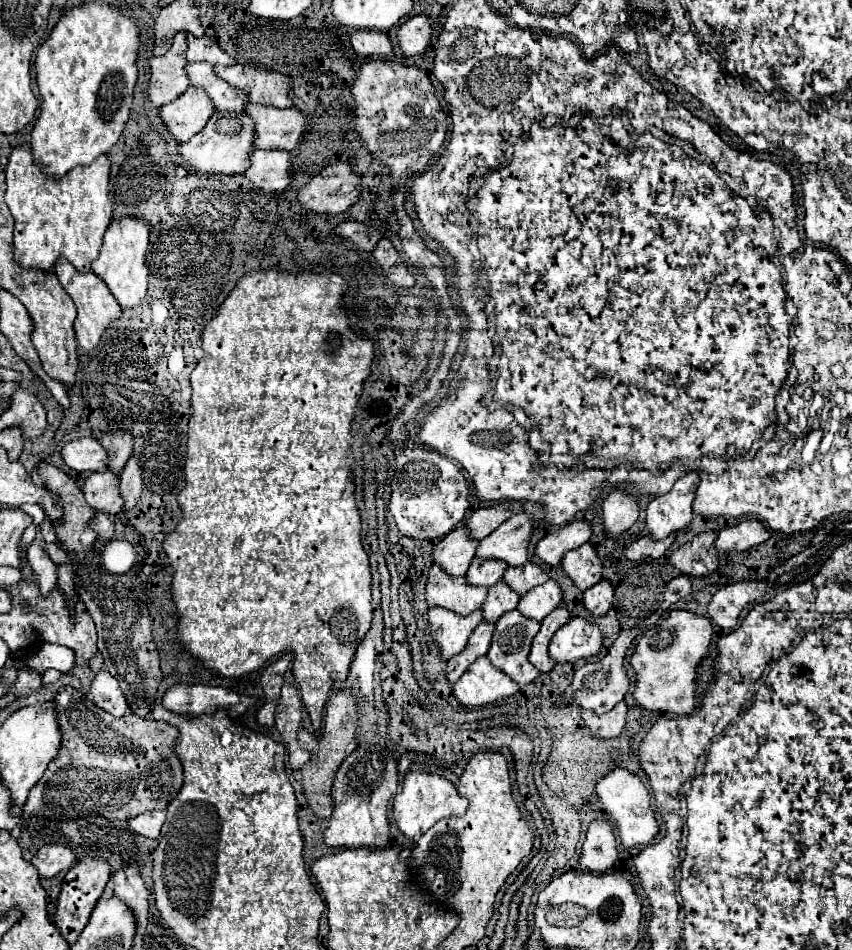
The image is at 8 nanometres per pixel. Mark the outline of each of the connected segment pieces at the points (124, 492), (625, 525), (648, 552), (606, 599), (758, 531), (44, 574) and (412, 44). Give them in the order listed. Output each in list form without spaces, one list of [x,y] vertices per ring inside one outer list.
[[[131,457],[129,463],[123,469],[121,475],[121,497],[123,497],[123,507],[121,509],[133,509],[133,505],[137,505],[137,497],[141,497],[141,489],[145,489],[145,481],[141,481],[141,467],[139,463]]]
[[[613,491],[609,497],[603,501],[603,531],[605,537],[613,539],[625,533],[639,517],[639,505],[637,501],[623,493],[623,491]]]
[[[669,535],[661,541],[653,541],[651,537],[641,537],[637,541],[633,541],[627,549],[625,549],[625,557],[629,561],[641,561],[641,559],[659,559],[665,555],[665,551],[669,549],[669,545],[673,543],[675,535]]]
[[[599,581],[587,591],[583,591],[583,607],[589,611],[589,615],[605,615],[613,603],[613,585],[609,581]]]
[[[757,519],[741,521],[733,527],[725,527],[715,537],[717,551],[745,551],[769,539],[769,531]]]
[[[37,525],[37,535],[35,535],[33,543],[27,547],[27,561],[37,577],[37,587],[41,591],[41,595],[47,597],[53,591],[57,577],[55,577],[55,563],[45,553],[45,539],[41,533],[41,525]]]
[[[425,15],[409,17],[405,23],[397,27],[397,43],[403,53],[403,57],[413,57],[425,51],[429,45],[431,35],[431,23]]]

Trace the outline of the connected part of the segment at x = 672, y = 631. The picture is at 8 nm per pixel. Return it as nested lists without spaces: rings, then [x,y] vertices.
[[[671,611],[653,631],[641,637],[629,659],[635,671],[633,699],[649,711],[689,715],[695,709],[695,667],[707,655],[711,635],[713,627],[707,617],[691,611]]]

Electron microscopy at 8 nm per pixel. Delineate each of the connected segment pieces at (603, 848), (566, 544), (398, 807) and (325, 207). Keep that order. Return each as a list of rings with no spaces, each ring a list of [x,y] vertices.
[[[593,821],[587,829],[579,855],[579,867],[591,873],[607,873],[617,859],[617,841],[609,821]]]
[[[573,521],[545,535],[535,545],[535,557],[549,567],[557,567],[567,551],[581,547],[583,543],[589,541],[589,537],[591,537],[591,525],[587,521]]]
[[[409,773],[403,781],[401,791],[395,795],[393,801],[393,819],[399,831],[409,841],[417,841],[437,821],[445,817],[461,817],[465,815],[465,811],[467,811],[467,799],[459,797],[455,785],[439,775],[429,775],[429,773]]]
[[[335,163],[301,187],[297,201],[315,215],[337,215],[347,211],[359,197],[359,177],[347,163]]]

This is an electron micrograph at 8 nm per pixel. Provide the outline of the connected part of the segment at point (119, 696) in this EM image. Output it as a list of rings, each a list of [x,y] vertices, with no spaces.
[[[99,671],[95,675],[91,689],[89,689],[89,697],[97,707],[105,709],[113,717],[125,715],[125,709],[127,709],[125,695],[119,687],[119,681],[109,671]]]

